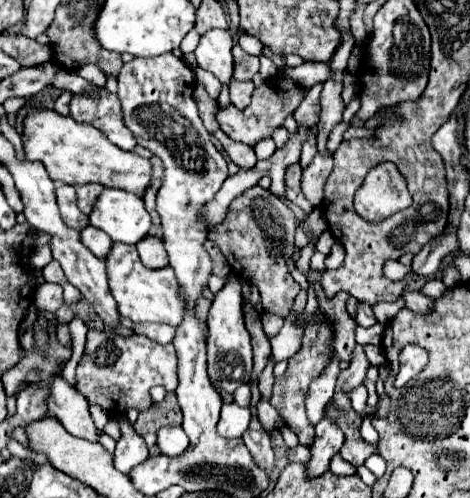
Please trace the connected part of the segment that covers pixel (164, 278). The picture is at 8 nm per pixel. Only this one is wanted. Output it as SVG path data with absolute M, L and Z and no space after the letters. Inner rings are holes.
M114 243L110 255L106 255L106 273L110 291L118 303L118 311L122 317L132 323L168 323L178 327L184 317L184 303L178 297L178 283L172 267L164 269L148 269L138 259L138 251L134 245Z

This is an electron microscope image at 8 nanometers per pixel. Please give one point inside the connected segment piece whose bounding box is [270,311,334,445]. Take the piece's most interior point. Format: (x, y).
(290, 391)

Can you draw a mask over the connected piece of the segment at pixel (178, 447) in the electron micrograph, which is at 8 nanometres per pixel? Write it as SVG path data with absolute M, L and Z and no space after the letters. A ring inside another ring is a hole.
M162 427L158 431L158 447L162 455L176 457L188 447L188 437L182 427Z

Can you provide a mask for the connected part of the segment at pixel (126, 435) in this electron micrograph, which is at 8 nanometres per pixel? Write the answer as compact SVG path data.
M126 417L118 419L122 425L122 437L116 443L116 451L114 451L114 467L120 473L130 471L134 465L142 463L148 457L148 447L144 443L144 439L128 425Z

